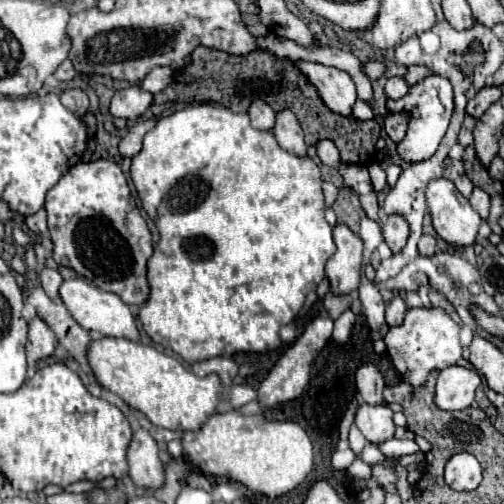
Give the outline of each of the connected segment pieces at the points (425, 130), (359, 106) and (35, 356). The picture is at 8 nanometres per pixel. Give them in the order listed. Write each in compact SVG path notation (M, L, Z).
M428 75L420 83L412 85L402 99L398 99L398 101L388 99L388 111L396 113L396 111L402 111L402 107L408 111L408 131L406 131L406 137L396 147L398 157L408 163L426 161L434 155L436 147L440 145L440 139L444 137L444 133L448 129L448 121L454 111L452 85L448 83L448 79L444 79L440 75Z
M358 99L358 101L356 101L356 105L352 107L352 117L354 117L354 119L368 121L368 119L372 119L374 115L372 115L372 109L370 109L370 105L368 105L368 103L364 103L362 99Z
M32 319L28 325L28 341L26 341L26 357L28 365L34 365L40 359L46 359L54 353L56 335L48 331L48 325L42 319Z

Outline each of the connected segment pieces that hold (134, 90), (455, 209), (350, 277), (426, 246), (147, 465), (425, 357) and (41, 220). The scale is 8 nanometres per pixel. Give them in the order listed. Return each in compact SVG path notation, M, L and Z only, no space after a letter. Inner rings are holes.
M126 87L114 93L112 103L110 103L110 113L112 117L122 117L122 119L138 119L144 115L144 111L152 105L152 95L144 91L142 87Z
M440 177L428 183L426 199L438 237L456 247L468 247L476 243L482 219L450 179Z
M346 225L334 227L336 253L326 261L326 279L330 281L332 295L348 295L360 285L360 267L362 267L362 239L356 237Z
M422 235L420 243L418 243L418 253L420 253L422 257L430 257L430 255L434 255L434 251L436 251L436 241L434 241L434 237Z
M146 429L134 431L128 447L130 479L138 489L158 489L164 485L164 463L158 457L158 445Z
M408 309L406 319L400 327L392 327L386 337L386 349L392 359L392 365L402 375L402 379L414 387L426 383L426 377L432 369L446 369L462 357L460 345L460 327L442 311L442 309Z
M40 209L38 213L26 217L26 227L28 227L28 231L30 231L32 235L42 235L42 233L46 233L46 231L48 231L48 227L46 227L46 209Z

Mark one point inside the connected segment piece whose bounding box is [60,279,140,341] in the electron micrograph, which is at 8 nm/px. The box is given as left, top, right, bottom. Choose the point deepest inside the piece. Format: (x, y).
(105, 313)

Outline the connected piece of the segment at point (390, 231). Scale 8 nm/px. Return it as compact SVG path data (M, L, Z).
M390 215L382 225L382 235L392 253L400 253L408 239L408 223L404 223L404 217L400 215Z

